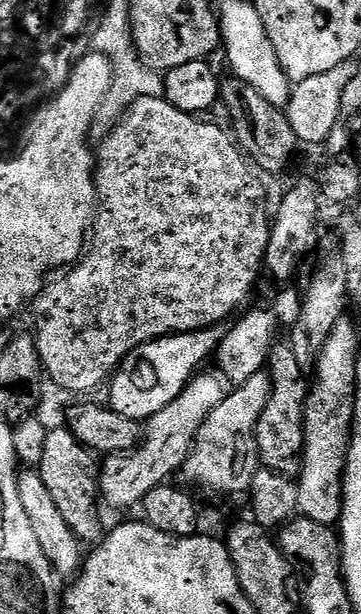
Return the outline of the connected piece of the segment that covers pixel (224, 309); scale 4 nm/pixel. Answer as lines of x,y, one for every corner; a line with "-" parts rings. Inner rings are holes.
163,96
143,98
132,105
127,114
109,130
108,137
99,143
100,150
98,146
98,157
94,162
98,209
90,231
90,245
80,261
67,272
56,276
61,278
53,277
30,306
30,311
32,310
33,316
36,317
34,337
44,365
44,373
56,387
69,395
84,394
87,390
98,389
100,385
101,389
115,374
121,360
134,352
134,348
152,342
155,338
170,338
173,334
219,326
227,323
227,318
235,310
243,311
249,305
247,302
256,290
260,270
262,274
266,266
265,258
272,231
268,194
260,183
261,175
250,165
244,151
236,145
233,135
227,129
224,131
222,127
204,121
208,120
201,120
197,115
174,108

